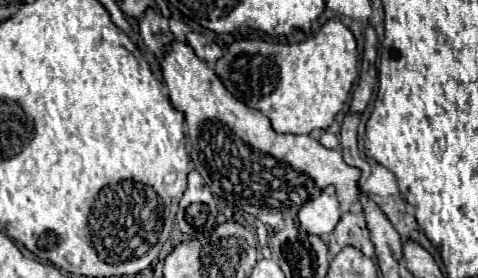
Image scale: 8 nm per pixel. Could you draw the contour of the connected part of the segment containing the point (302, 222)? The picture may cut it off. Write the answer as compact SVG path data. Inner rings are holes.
M328 186L322 190L320 198L304 204L296 214L298 230L304 234L324 236L334 230L340 220L340 206L336 200L336 188Z

